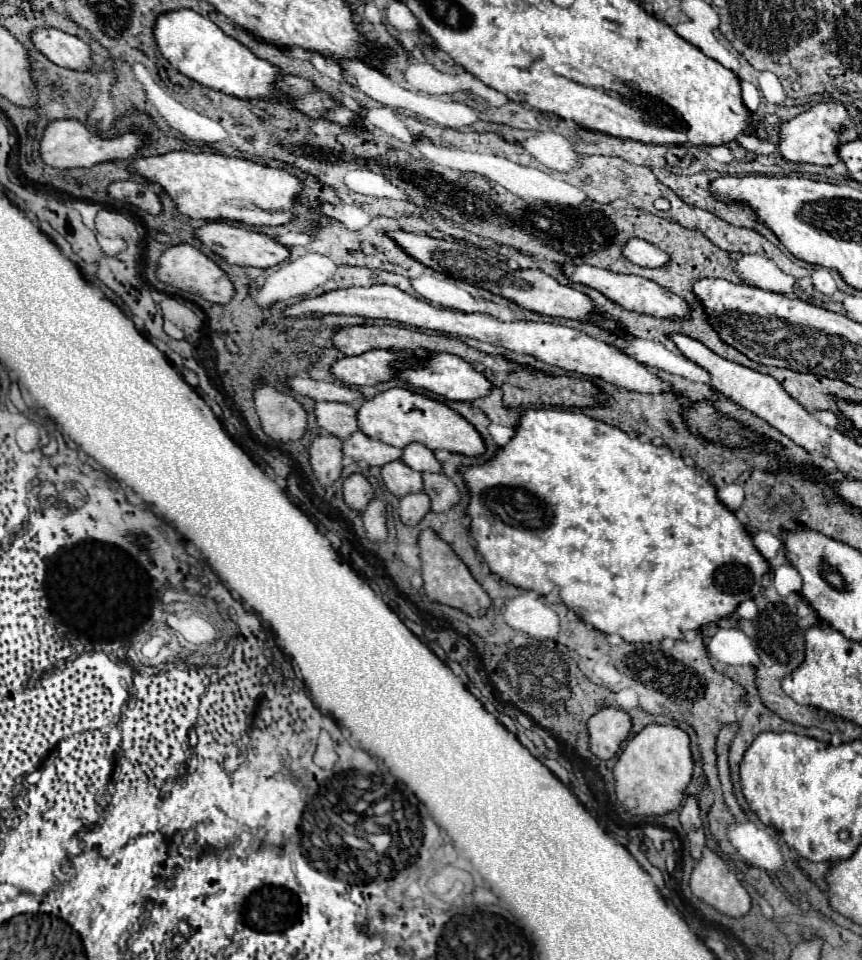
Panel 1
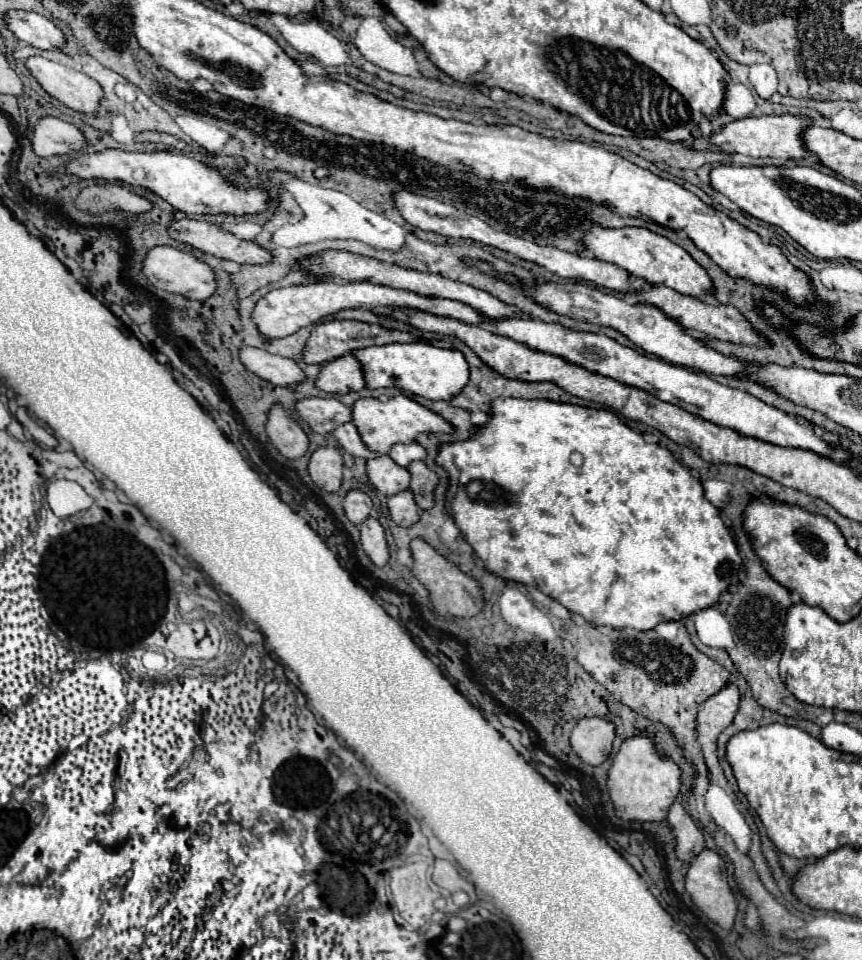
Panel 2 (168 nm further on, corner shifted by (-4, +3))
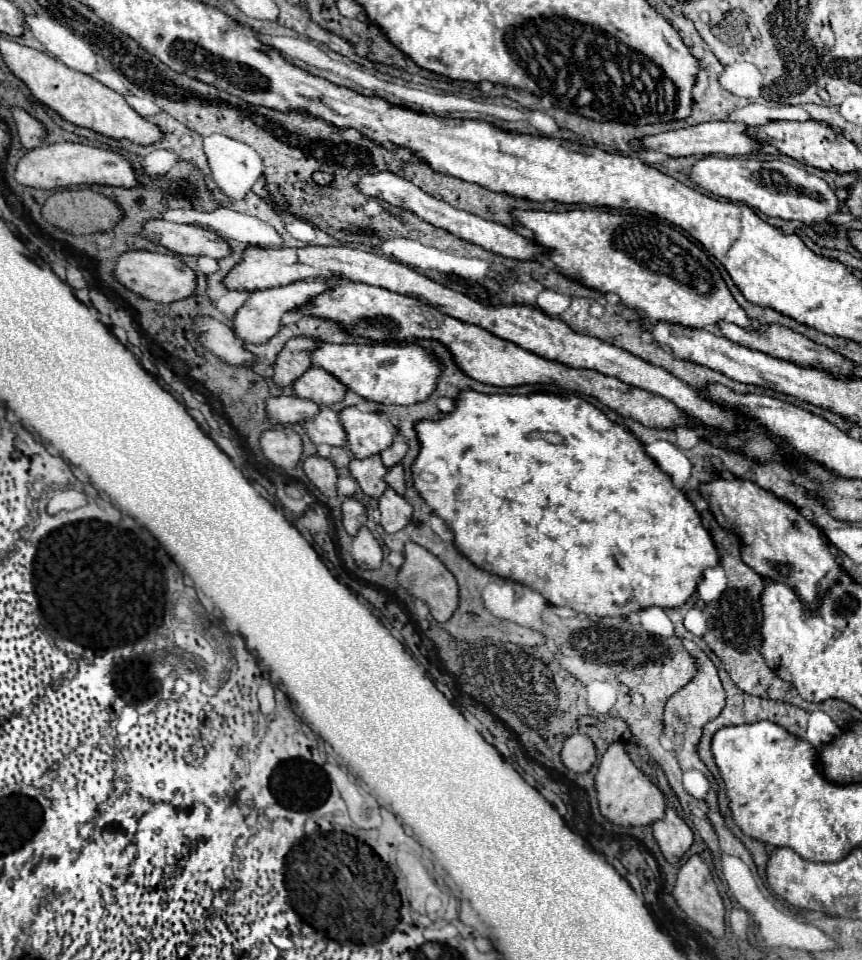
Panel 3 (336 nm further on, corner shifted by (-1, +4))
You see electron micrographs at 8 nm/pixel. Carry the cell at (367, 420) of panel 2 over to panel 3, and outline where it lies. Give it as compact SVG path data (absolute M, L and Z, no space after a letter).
M358 407L342 409L338 419L346 431L348 449L352 451L354 459L378 455L398 435L390 421L384 421L378 413L360 411Z

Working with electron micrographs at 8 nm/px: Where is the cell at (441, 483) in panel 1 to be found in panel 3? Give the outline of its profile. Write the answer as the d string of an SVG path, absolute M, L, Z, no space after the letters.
M394 465L388 469L384 481L388 483L388 487L392 487L398 495L404 495L404 471L402 471L402 465Z

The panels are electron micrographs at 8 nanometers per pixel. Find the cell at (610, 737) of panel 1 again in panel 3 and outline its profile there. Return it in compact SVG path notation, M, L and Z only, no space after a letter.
M572 735L564 741L560 757L572 773L586 773L596 761L596 749L588 735Z

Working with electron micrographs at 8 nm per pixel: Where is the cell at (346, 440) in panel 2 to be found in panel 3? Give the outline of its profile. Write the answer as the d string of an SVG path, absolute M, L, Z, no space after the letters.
M320 407L316 417L304 421L302 425L314 445L322 445L322 443L336 447L346 445L346 433L338 421L338 413L332 411L330 407Z

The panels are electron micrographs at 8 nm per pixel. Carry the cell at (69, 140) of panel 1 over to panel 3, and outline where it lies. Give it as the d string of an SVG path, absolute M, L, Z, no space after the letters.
M12 109L12 117L14 117L14 121L16 121L16 129L18 129L22 147L34 149L34 147L38 147L38 145L44 143L44 139L46 139L46 129L44 129L44 125L42 125L38 119L30 117L30 115L28 115L26 111L22 111L22 109Z

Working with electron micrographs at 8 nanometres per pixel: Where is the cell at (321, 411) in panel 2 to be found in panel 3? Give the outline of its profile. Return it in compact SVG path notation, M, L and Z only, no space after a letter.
M268 397L266 399L266 413L268 413L268 421L274 425L290 425L290 423L302 423L310 417L314 417L314 413L318 413L318 405L308 401L308 399L300 399L300 397Z

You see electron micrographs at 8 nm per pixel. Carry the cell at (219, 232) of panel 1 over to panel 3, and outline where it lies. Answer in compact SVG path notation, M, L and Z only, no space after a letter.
M150 219L144 223L142 233L146 239L164 245L176 255L196 255L196 257L206 255L222 259L226 257L226 253L230 253L228 243L220 235L202 229L198 225L182 225L164 219Z

